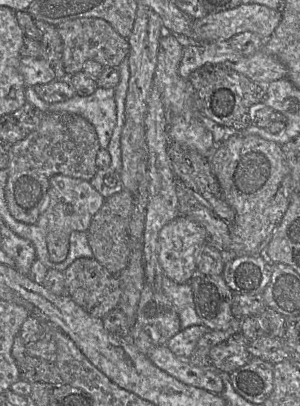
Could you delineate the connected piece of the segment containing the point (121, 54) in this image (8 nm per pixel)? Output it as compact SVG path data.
M77 18L56 26L63 42L62 62L68 77L81 72L87 60L94 60L103 67L117 68L129 55L130 45L106 20L101 18Z

